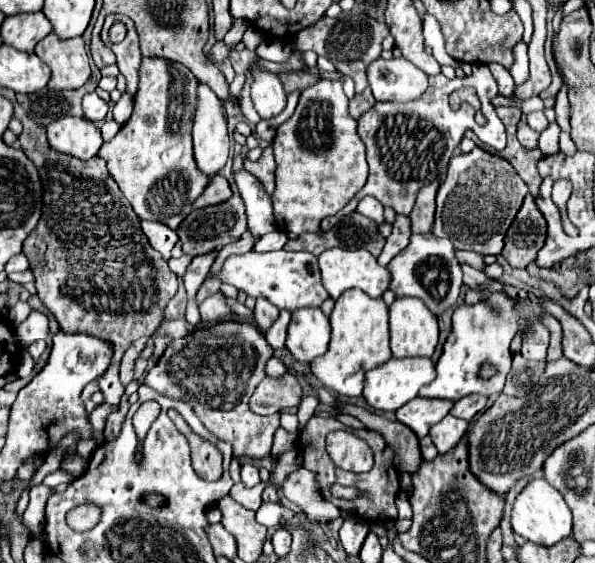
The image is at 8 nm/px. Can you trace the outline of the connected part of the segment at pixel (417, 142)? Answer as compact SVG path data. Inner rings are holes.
M480 63L474 65L472 75L464 77L464 79L460 79L460 77L446 79L442 73L434 75L434 77L430 77L428 91L420 99L408 101L408 103L376 103L370 111L366 111L358 119L358 135L366 145L370 175L368 175L366 185L358 191L358 195L354 195L354 199L350 199L350 203L346 207L342 207L342 211L338 211L338 215L326 217L322 221L322 231L328 231L332 225L338 223L338 219L352 213L356 209L358 201L366 195L376 197L382 203L382 207L392 207L398 215L410 215L420 187L432 183L438 175L442 175L446 171L454 149L460 145L462 137L460 135L454 137L452 109L448 105L448 95L454 89L460 89L466 85L476 89L480 105L484 109L486 125L484 125L484 129L480 129L478 125L474 125L474 127L460 125L458 133L472 129L480 137L480 141L492 145L496 151L502 151L506 147L506 129L490 103L498 95L498 83L496 83L494 75L490 73L488 65L480 65Z

